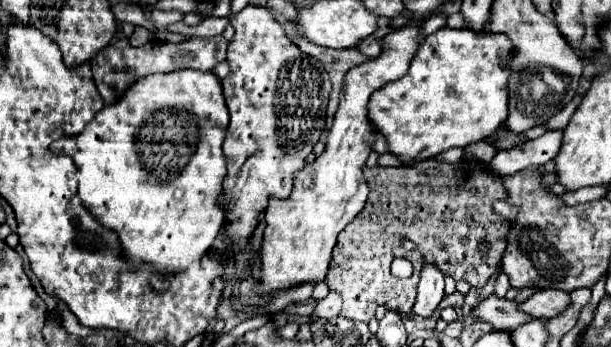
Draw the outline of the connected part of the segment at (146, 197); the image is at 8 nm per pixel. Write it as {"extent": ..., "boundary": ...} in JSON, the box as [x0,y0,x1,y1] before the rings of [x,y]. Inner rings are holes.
{"extent":[51,70,229,274],"boundary":[[[177,70],[171,74],[151,74],[145,78],[139,78],[117,102],[113,102],[111,106],[105,106],[89,124],[87,128],[73,138],[61,138],[57,142],[53,142],[51,150],[55,154],[63,152],[69,154],[79,170],[79,198],[83,202],[83,206],[91,212],[91,216],[95,216],[95,220],[99,220],[99,224],[103,224],[107,230],[115,232],[119,236],[119,244],[123,248],[123,256],[127,256],[127,260],[131,260],[133,268],[141,268],[141,262],[151,264],[151,272],[153,274],[175,274],[175,272],[183,272],[187,268],[191,268],[191,264],[199,262],[207,250],[213,246],[213,240],[217,238],[219,230],[223,228],[223,220],[225,220],[225,212],[219,208],[217,200],[221,196],[221,186],[223,186],[223,178],[225,178],[225,156],[221,152],[221,144],[225,140],[225,130],[229,126],[229,112],[225,106],[225,98],[221,92],[221,82],[213,72],[199,72],[199,70]]]}

